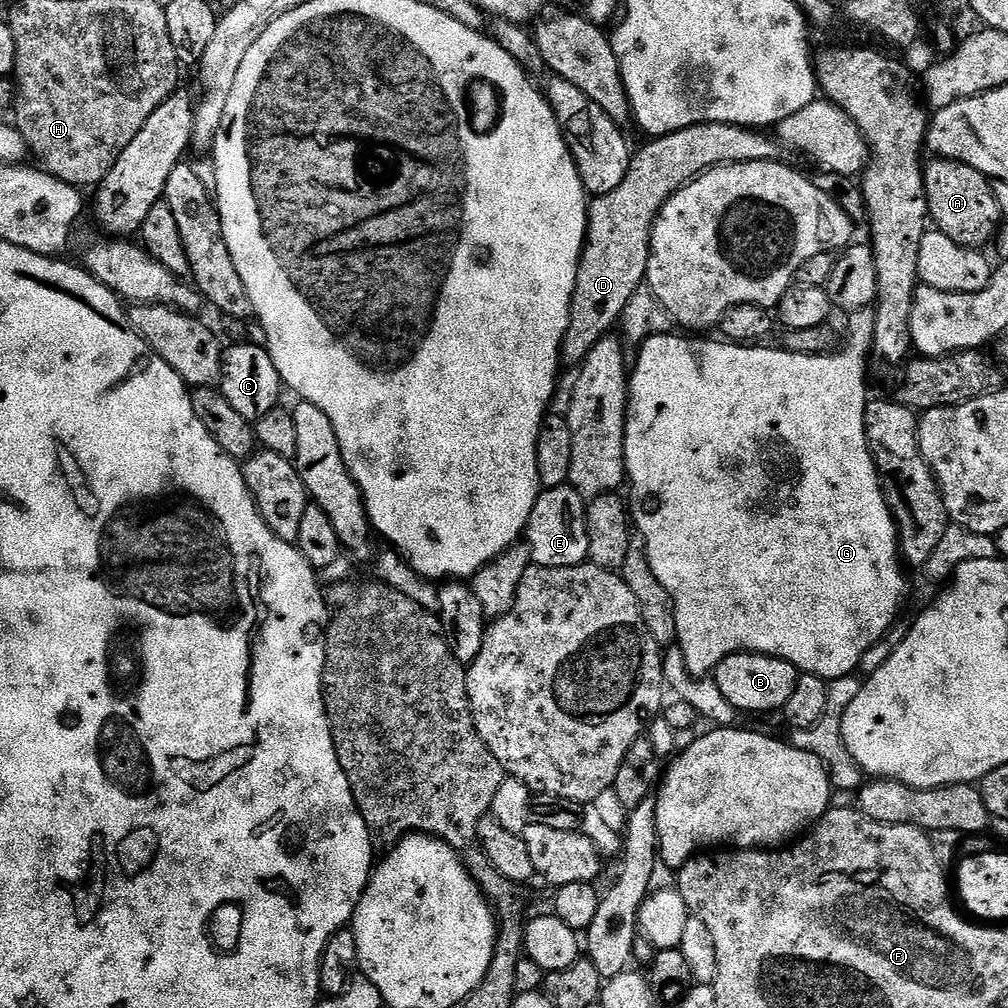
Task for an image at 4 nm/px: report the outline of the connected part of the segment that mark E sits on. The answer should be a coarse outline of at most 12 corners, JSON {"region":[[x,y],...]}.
{"region":[[576,488],[541,491],[526,543],[538,566],[588,560],[588,509]]}

